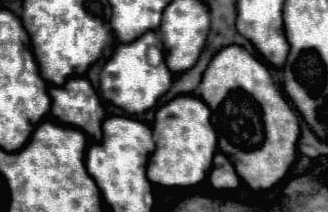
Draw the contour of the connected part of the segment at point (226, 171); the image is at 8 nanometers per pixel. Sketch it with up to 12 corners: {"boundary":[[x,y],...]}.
{"boundary":[[221,152],[213,158],[209,182],[215,190],[239,186],[233,164]]}

